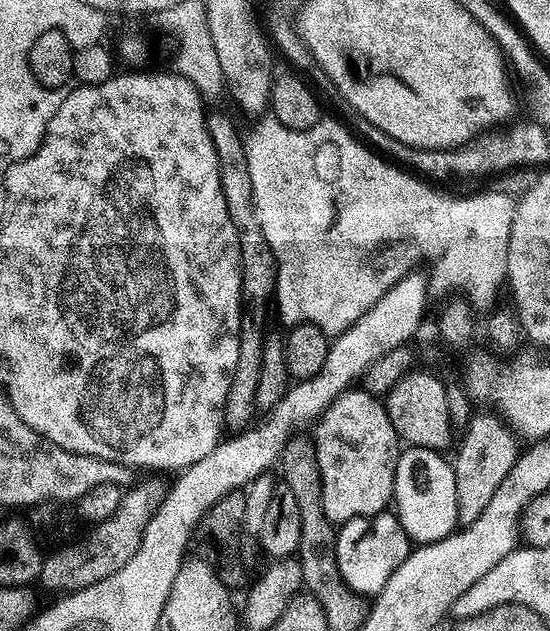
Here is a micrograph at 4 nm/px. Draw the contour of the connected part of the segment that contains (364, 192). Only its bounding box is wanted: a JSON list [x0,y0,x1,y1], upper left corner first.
[246,119,516,335]

